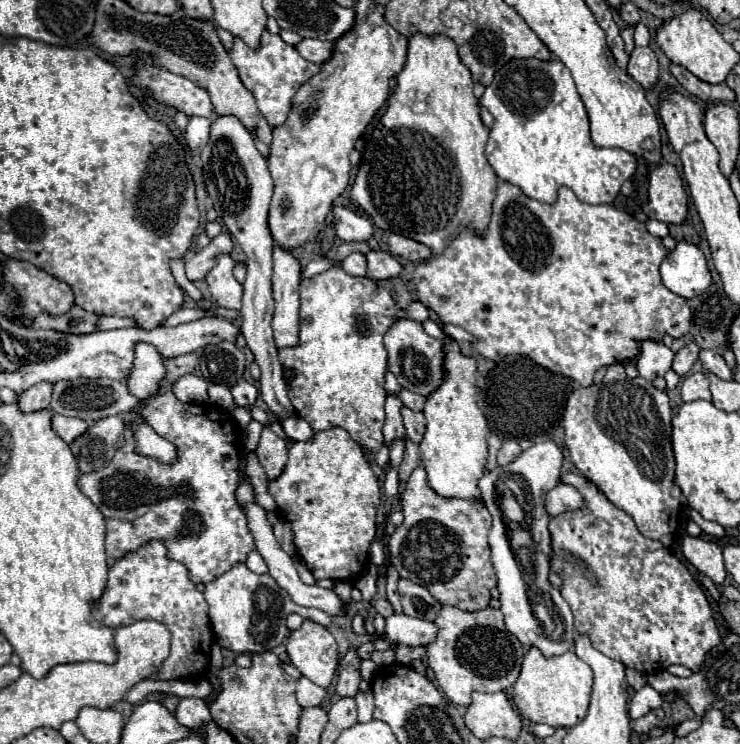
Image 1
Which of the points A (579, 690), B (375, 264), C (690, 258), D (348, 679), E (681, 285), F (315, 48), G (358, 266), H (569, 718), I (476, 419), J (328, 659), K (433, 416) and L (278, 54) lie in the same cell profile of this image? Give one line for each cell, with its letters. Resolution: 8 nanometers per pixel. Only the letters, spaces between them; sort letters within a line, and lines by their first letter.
A H
B
C E
D
F
G
I K
J
L

